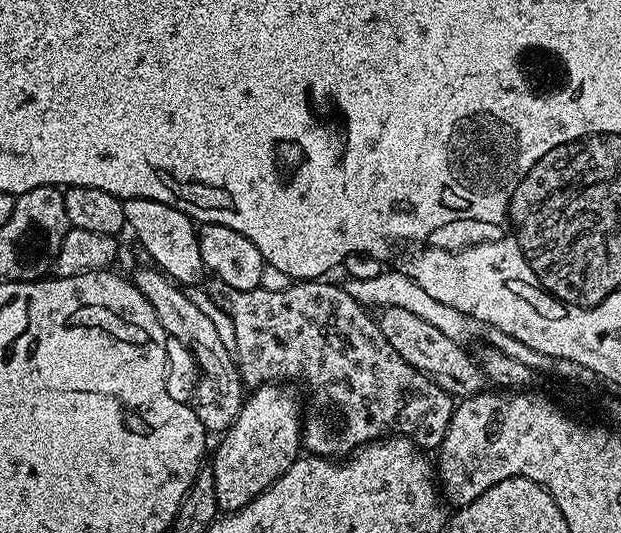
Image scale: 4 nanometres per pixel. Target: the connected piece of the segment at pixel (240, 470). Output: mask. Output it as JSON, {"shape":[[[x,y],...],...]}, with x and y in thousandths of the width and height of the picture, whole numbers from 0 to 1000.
{"shape":[[[456,719],[415,724],[406,735],[411,739],[406,745],[403,739],[393,750],[370,805],[351,822],[353,837],[348,842],[345,837],[337,878],[343,884],[354,957],[377,959],[411,940],[414,929],[444,908],[451,895],[461,895],[465,876],[472,876],[472,869],[483,857],[488,794],[485,752],[475,747],[473,734],[473,728]]]}

